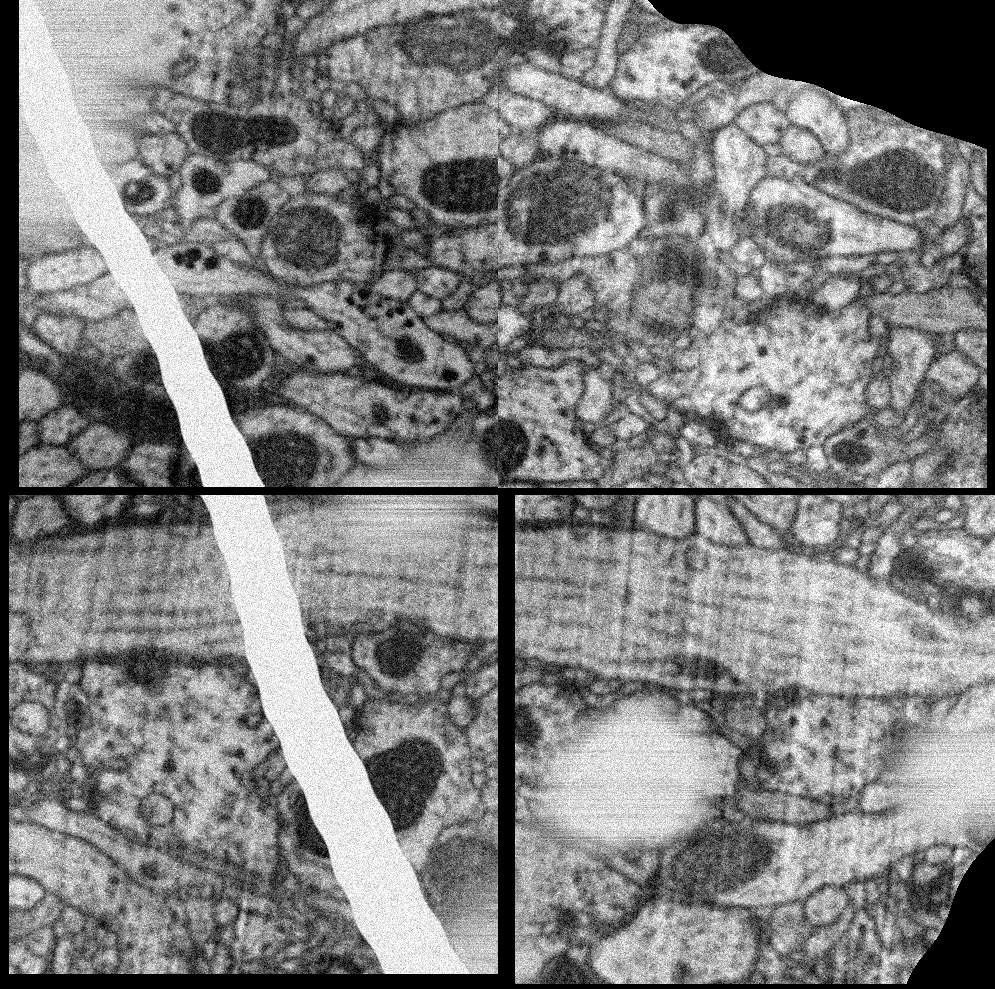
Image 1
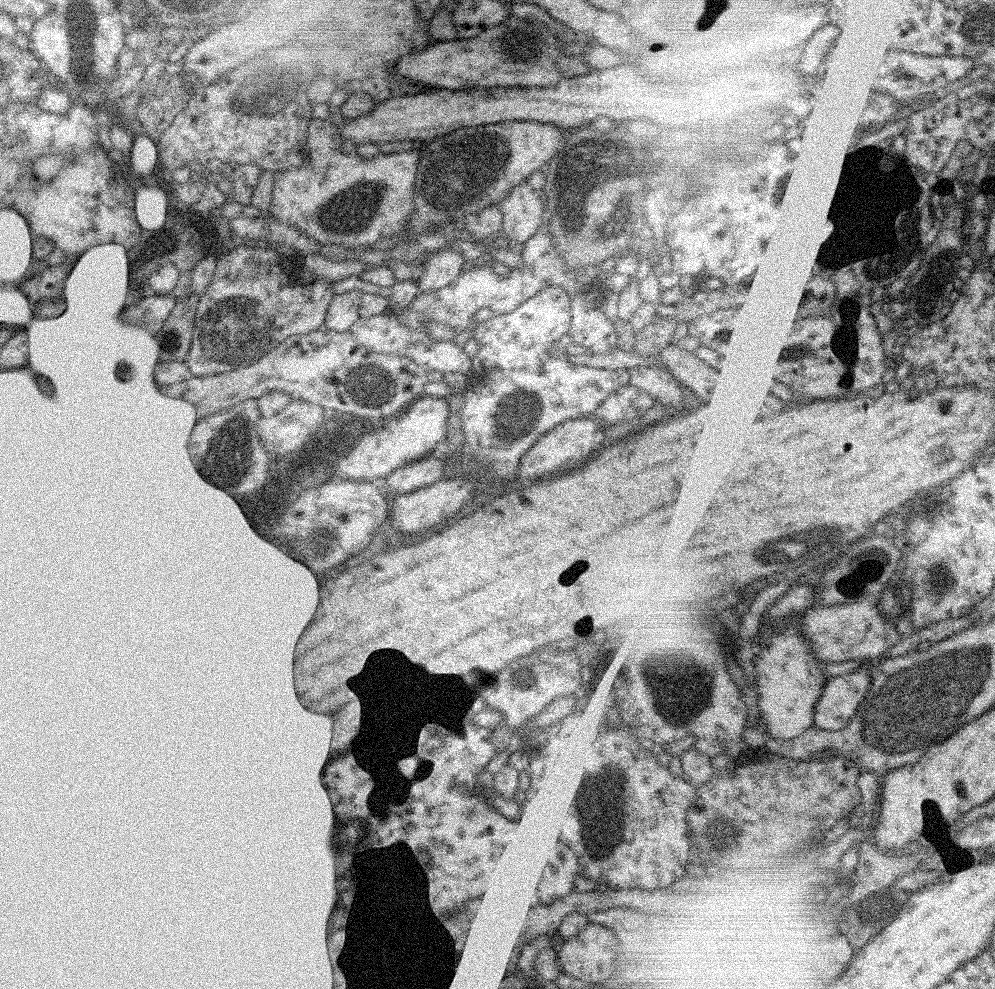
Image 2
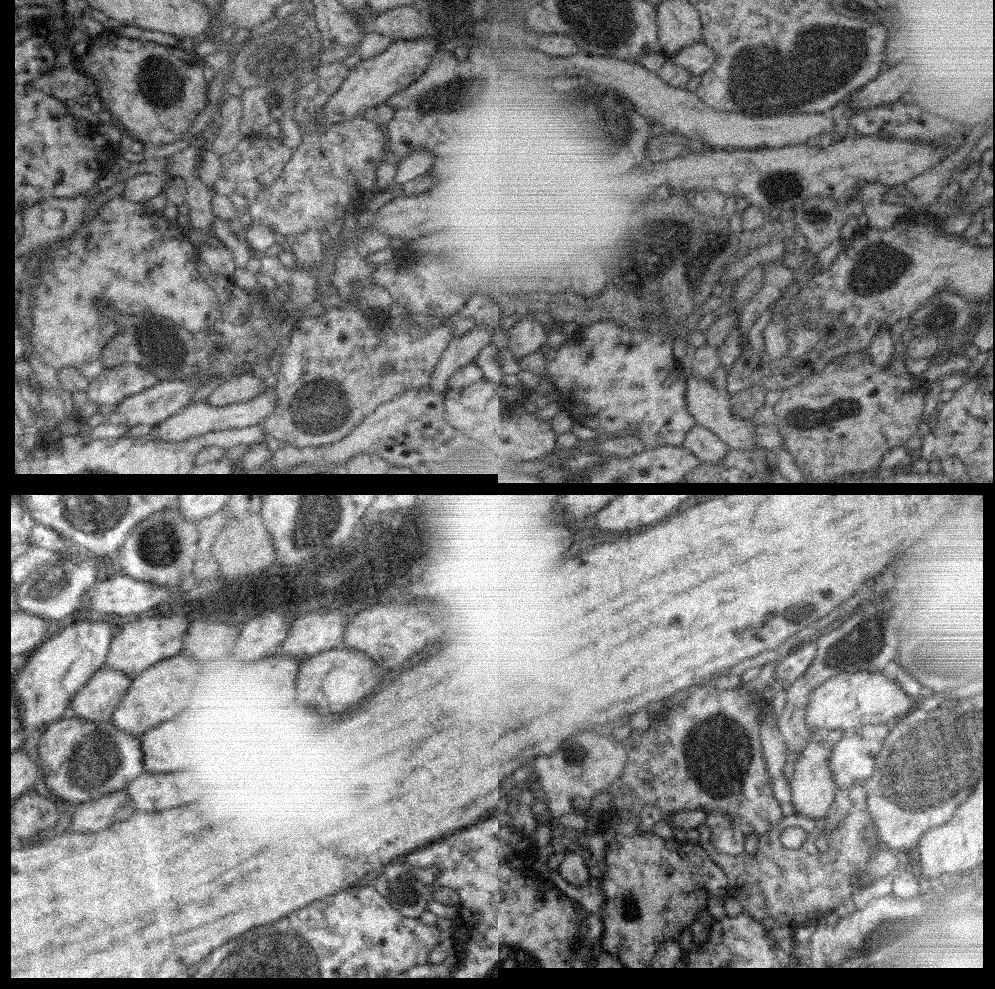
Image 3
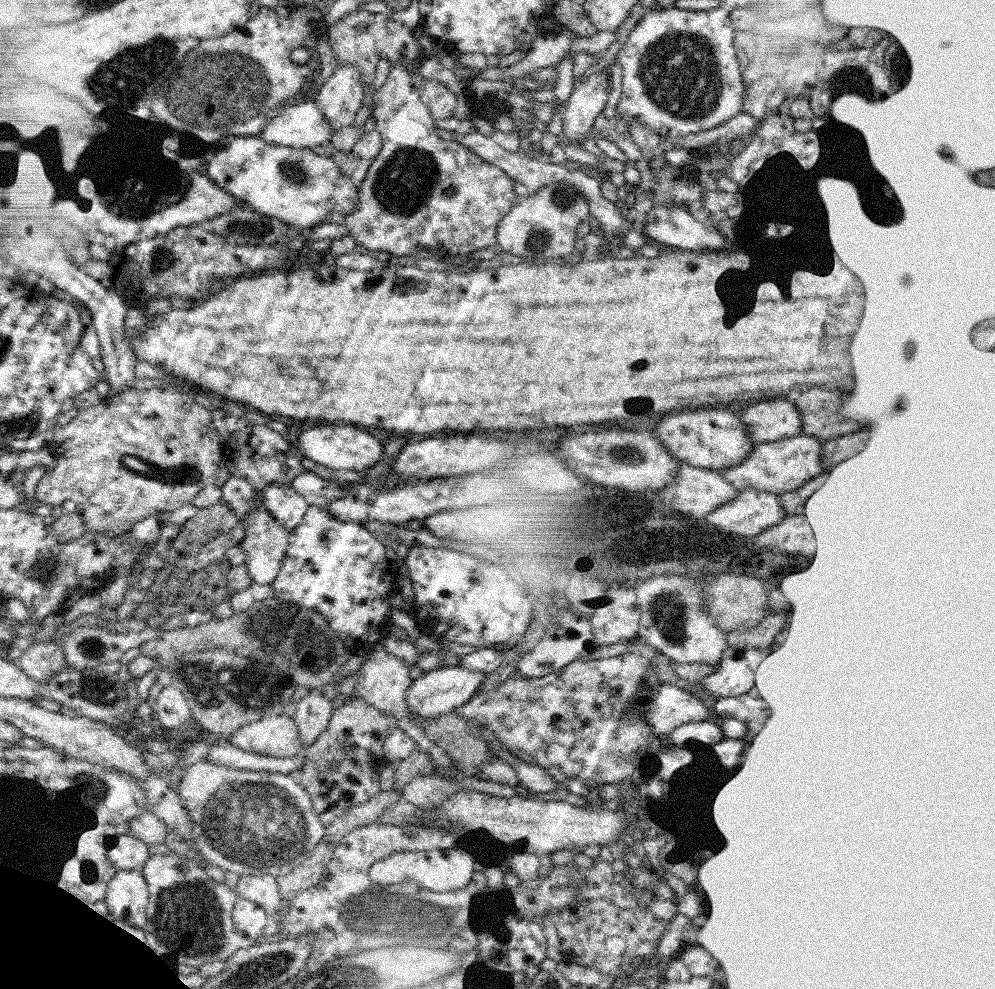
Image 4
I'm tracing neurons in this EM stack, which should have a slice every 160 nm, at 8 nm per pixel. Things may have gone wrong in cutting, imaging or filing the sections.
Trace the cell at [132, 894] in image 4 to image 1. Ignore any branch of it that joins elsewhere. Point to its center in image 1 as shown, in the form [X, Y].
[812, 110]

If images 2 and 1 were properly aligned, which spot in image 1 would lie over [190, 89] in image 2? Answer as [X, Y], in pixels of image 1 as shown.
[381, 8]

